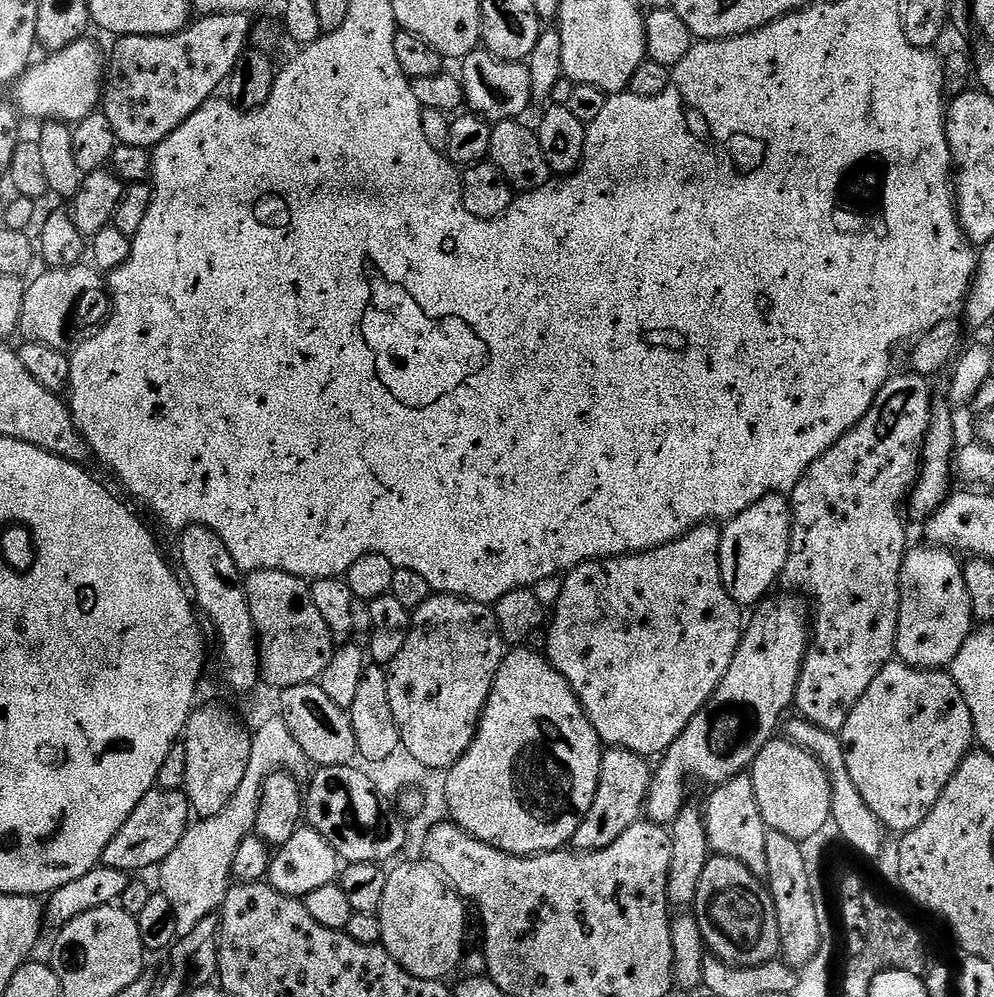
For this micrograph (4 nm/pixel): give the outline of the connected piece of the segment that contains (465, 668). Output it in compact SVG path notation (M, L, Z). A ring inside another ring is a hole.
M432 594L411 613L411 623L415 625L409 631L406 642L391 664L387 665L386 671L388 674L388 689L390 690L390 710L394 710L394 722L398 722L398 730L400 731L401 745L409 751L410 754L422 762L428 769L431 770L447 770L456 763L456 759L461 756L472 741L472 733L475 732L476 726L480 720L480 714L488 701L488 695L492 689L494 678L498 674L500 664L503 662L506 655L506 637L500 631L500 624L496 621L495 611L489 605L480 604L477 600L465 600L462 596L449 596L447 594Z

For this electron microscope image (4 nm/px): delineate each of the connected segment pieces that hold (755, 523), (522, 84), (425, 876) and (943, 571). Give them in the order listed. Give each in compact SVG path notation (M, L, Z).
M765 494L761 500L742 509L725 524L728 525L723 525L720 534L720 577L736 604L755 606L773 589L772 583L781 579L788 561L792 537L792 505L789 497L784 494Z
M477 50L462 61L462 83L464 104L475 115L489 122L520 120L523 112L534 104L530 90L530 70L527 63L514 60L500 60L493 52Z
M405 859L384 877L380 893L380 944L411 976L443 981L464 956L465 901L427 859Z
M912 546L904 554L900 571L900 613L898 614L895 655L905 664L932 670L951 665L958 650L962 648L966 638L974 630L974 617L961 561L956 561L957 557L943 546L927 547Z

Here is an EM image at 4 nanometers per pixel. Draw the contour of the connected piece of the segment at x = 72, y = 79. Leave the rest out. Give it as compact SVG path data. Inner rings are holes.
M88 39L75 40L58 52L49 53L42 62L29 65L16 81L12 100L25 119L75 124L99 109L103 99L106 56L94 41Z

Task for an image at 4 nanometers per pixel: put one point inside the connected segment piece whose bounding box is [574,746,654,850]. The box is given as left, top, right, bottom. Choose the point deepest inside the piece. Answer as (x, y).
(620, 800)

